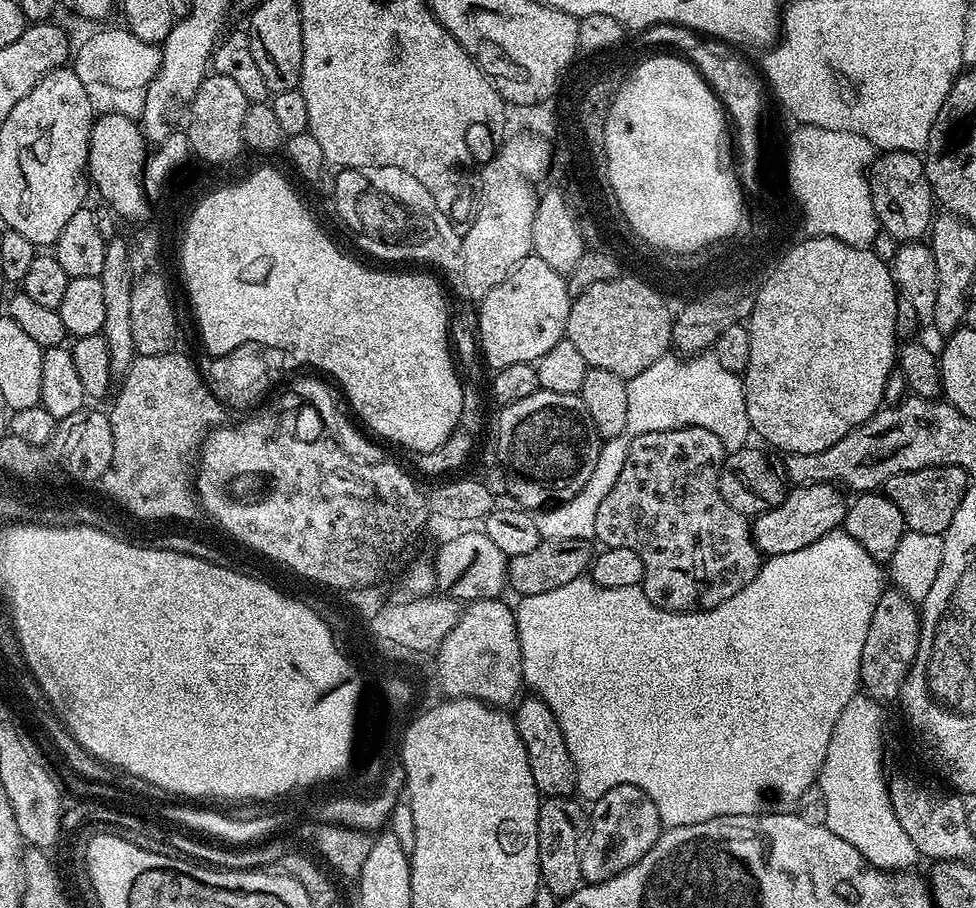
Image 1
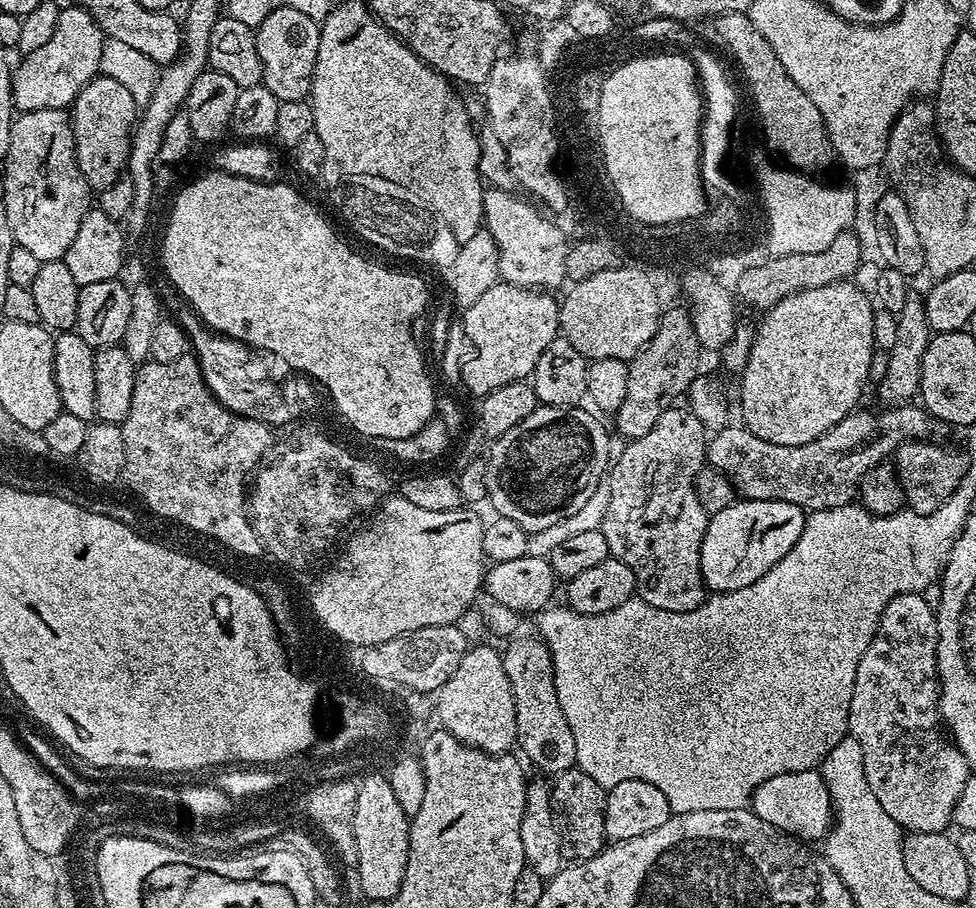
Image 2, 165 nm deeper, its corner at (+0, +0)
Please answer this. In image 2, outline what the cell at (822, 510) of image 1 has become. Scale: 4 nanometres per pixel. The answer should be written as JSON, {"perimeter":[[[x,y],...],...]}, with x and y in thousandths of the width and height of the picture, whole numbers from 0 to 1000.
{"perimeter":[[[763,548],[744,557],[744,562],[736,562],[725,569],[723,588],[719,593],[719,623],[721,643],[730,654],[741,654],[760,650],[781,632],[788,630],[809,606],[814,606],[814,597],[822,593],[822,584],[826,576],[826,564],[823,559],[805,552],[779,552]]]}

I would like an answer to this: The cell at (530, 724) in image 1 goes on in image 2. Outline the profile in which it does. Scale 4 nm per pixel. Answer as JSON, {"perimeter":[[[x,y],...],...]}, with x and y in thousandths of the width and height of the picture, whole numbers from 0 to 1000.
{"perimeter":[[[552,699],[533,700],[522,704],[517,714],[514,714],[518,747],[523,747],[523,760],[527,760],[527,791],[531,795],[529,817],[532,827],[537,827],[536,836],[554,846],[557,850],[569,852],[584,848],[590,840],[590,823],[588,808],[584,808],[584,795],[580,795],[580,786],[576,786],[576,773],[572,773],[572,760],[568,751],[568,733],[561,710]]]}

